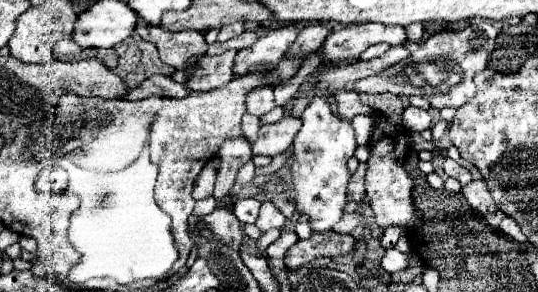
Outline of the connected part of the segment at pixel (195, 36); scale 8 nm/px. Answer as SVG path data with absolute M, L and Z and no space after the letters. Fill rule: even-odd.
M138 19L136 33L144 41L152 41L158 47L160 59L166 65L172 65L174 69L184 71L186 75L190 75L194 71L194 67L198 65L202 55L208 51L208 43L204 39L204 33L192 31L192 29L188 29L188 31L164 31L162 27L146 25L144 21ZM188 59L196 59L196 61L190 63Z

